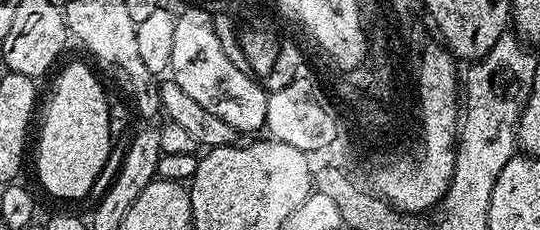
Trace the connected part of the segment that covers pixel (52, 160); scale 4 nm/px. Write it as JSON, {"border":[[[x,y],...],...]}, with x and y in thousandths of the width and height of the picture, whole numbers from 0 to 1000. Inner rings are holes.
{"border":[[[131,265],[113,300],[100,322],[94,426],[72,561],[72,787],[102,857],[154,865],[206,670],[202,404],[191,391],[181,326],[157,270]]]}

